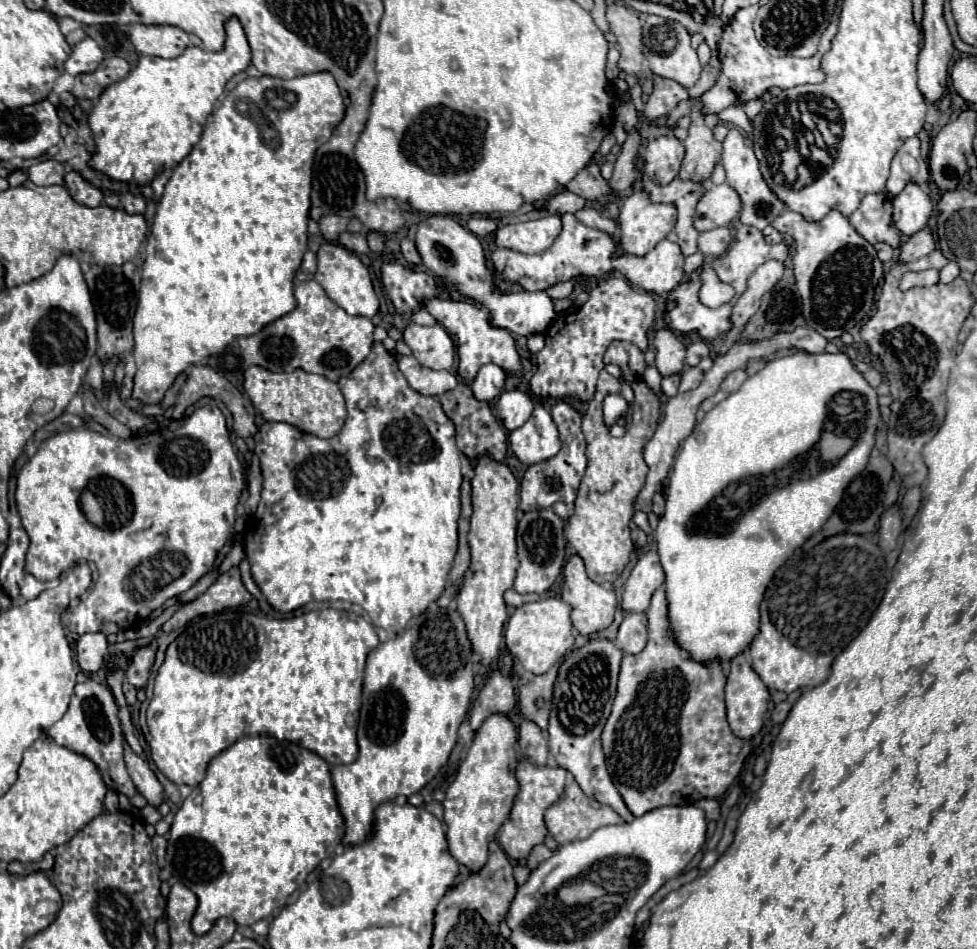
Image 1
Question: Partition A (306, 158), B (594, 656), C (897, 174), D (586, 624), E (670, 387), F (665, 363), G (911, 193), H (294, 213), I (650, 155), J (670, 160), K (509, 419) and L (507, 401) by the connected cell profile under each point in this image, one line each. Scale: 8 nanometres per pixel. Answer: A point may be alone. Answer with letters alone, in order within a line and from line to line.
A H
B
C
D
E
F
G
I J
K L

